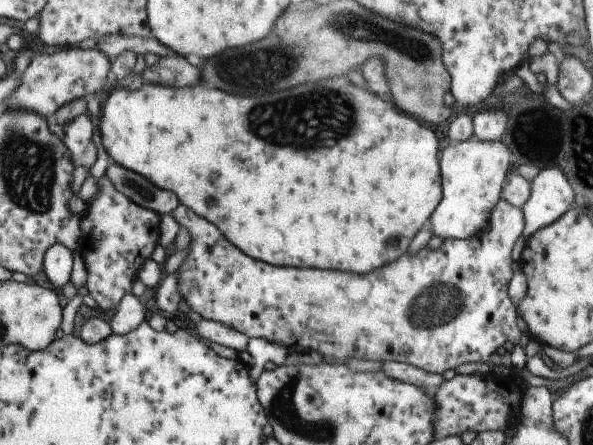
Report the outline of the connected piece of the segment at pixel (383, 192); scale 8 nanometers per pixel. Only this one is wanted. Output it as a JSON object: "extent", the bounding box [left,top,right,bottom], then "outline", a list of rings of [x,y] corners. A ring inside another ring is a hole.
{"extent":[98,74,442,274],"outline":[[[340,74],[330,80],[324,78],[316,82],[306,82],[284,92],[264,94],[256,98],[224,94],[216,88],[206,88],[202,84],[192,88],[143,84],[138,90],[112,90],[103,103],[98,128],[102,146],[111,162],[146,178],[156,188],[172,192],[179,204],[212,224],[240,252],[272,266],[344,270],[356,274],[372,272],[406,253],[412,238],[427,225],[432,211],[442,198],[440,166],[436,158],[438,141],[430,128],[398,112],[388,100],[368,94],[364,88],[352,86],[346,76]]]}

